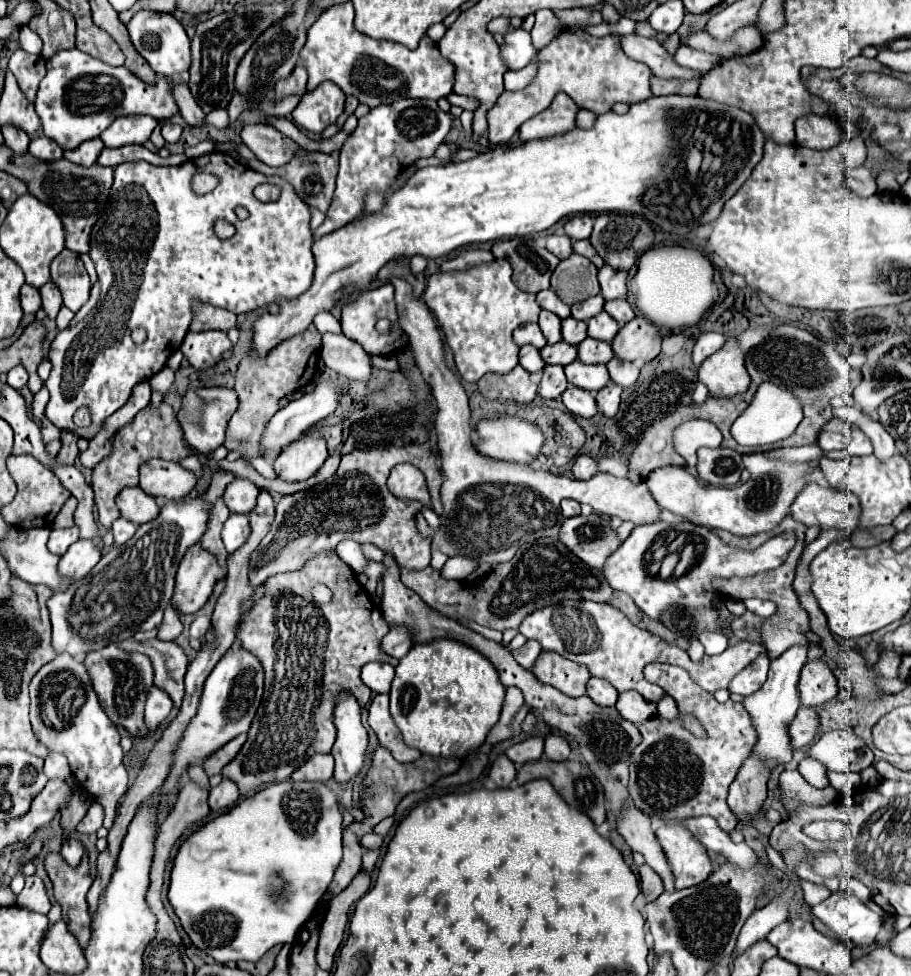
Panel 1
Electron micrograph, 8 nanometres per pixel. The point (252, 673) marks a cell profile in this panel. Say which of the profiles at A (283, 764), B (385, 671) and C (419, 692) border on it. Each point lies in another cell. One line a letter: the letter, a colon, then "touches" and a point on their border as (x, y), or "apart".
A: touches (263, 682)
B: apart
C: apart

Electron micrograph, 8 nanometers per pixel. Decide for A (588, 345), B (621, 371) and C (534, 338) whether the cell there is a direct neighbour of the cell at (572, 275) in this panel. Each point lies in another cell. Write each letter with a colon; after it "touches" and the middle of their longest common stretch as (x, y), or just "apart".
A: apart
B: apart
C: apart

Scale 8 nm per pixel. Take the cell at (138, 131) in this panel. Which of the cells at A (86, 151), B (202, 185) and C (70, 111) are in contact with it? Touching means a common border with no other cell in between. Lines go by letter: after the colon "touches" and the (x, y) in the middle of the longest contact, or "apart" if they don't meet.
A: touches (102, 141)
B: apart
C: touches (130, 115)

